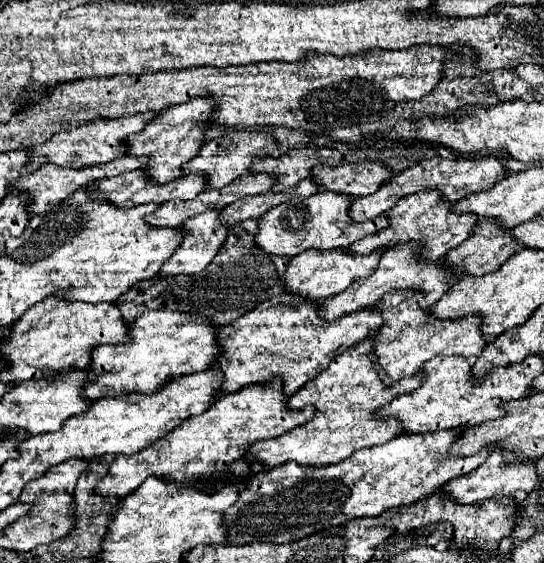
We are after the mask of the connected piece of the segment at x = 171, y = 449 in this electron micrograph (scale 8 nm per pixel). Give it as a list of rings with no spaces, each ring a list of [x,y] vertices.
[[[273,383],[273,387],[249,387],[249,391],[237,391],[237,395],[219,395],[205,413],[185,419],[181,427],[175,427],[169,435],[157,439],[157,443],[151,443],[137,455],[115,457],[109,473],[97,481],[93,493],[123,499],[151,475],[173,483],[209,477],[241,459],[251,443],[275,439],[307,423],[313,417],[311,409],[313,407],[305,407],[305,411],[289,411],[287,399],[281,395],[281,387],[277,387],[277,383]]]

